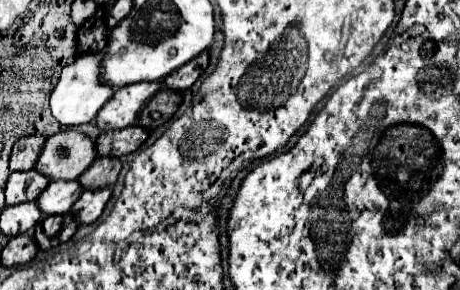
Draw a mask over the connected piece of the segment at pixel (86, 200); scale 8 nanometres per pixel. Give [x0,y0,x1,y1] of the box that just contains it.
[72,187,112,223]

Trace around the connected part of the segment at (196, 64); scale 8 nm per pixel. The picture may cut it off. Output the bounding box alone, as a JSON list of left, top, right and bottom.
[164,51,210,91]

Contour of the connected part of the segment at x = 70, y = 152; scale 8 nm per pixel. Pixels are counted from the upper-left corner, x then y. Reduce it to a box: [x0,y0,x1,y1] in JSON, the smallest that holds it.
[36,129,96,181]

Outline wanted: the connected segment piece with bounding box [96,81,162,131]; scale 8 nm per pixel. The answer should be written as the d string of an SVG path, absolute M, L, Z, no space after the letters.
M140 81L120 87L100 109L96 121L102 131L114 131L138 123L144 105L162 89L162 81Z

